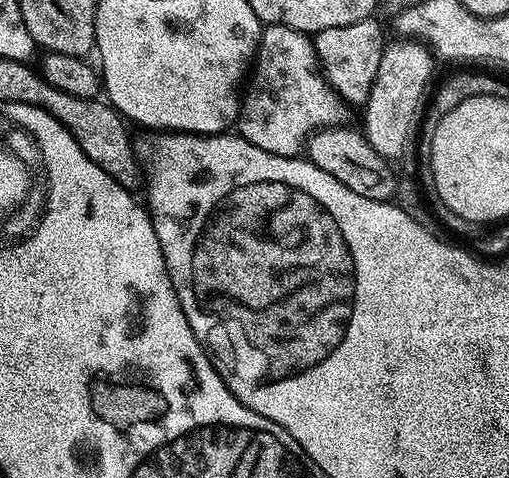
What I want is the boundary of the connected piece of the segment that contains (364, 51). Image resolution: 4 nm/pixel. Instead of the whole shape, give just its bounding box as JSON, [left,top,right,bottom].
[313,18,384,108]

